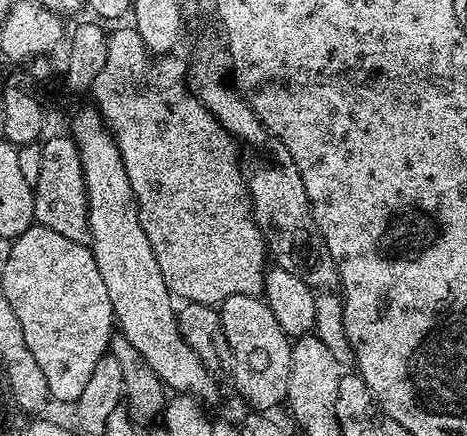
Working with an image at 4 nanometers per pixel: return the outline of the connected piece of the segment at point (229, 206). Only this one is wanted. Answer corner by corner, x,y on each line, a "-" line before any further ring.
125,25
114,26
117,28
108,32
107,61
104,62
99,77
96,77
94,81
91,97
97,102
95,110
101,116
113,140
117,142
117,148
123,157
129,190
133,191
137,198
139,221
143,225
143,233
147,233
147,241
151,241
151,253
155,253
155,261
159,261
159,273
163,273
163,281
167,285
170,295
181,301
211,303
214,305
219,305
227,297
235,297
236,295
260,296
265,290
267,248
265,239
261,236
256,221
253,220
253,205
249,202
246,176
243,171
241,175
241,167
237,164
238,144
233,136
229,134
228,129
223,125
219,125
217,118
197,98
194,88
187,78
187,71
185,75
184,61
176,59
176,54
173,53
155,57
153,52
147,49
147,45
143,45
143,37
139,37
136,27
132,25
121,26

